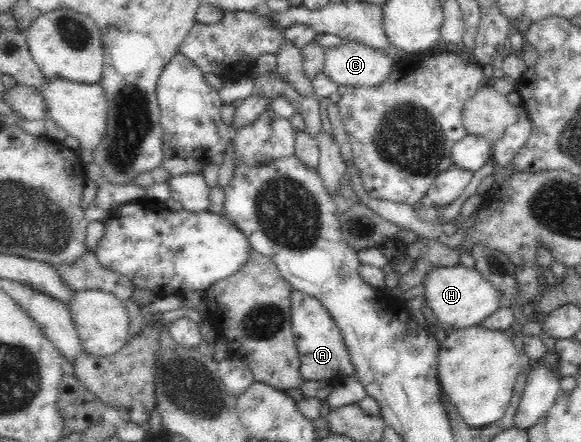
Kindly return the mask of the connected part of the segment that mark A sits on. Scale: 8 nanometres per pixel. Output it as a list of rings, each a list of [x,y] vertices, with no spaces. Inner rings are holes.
[[[293,290],[291,309],[294,343],[300,354],[301,378],[304,381],[327,379],[332,381],[333,385],[337,385],[341,384],[346,378],[357,377],[341,329],[333,322],[323,304],[314,297]]]

